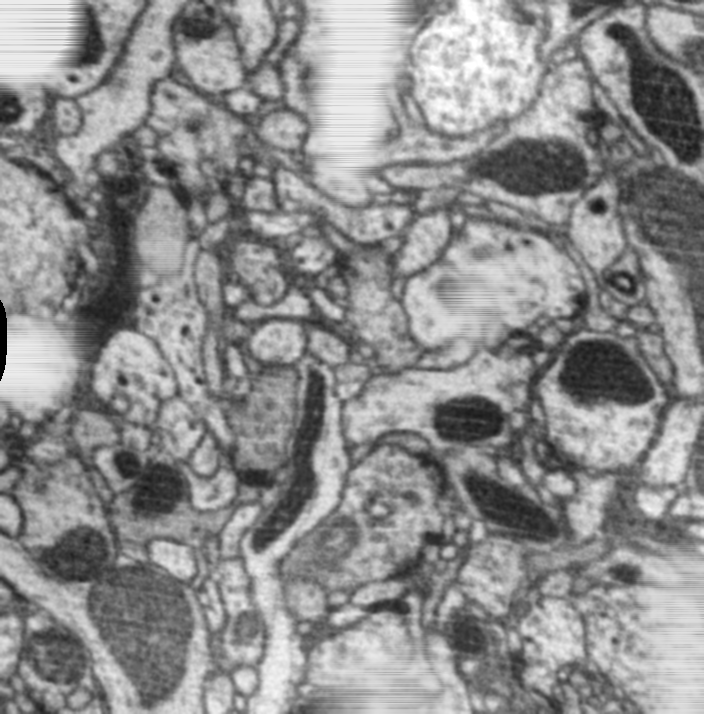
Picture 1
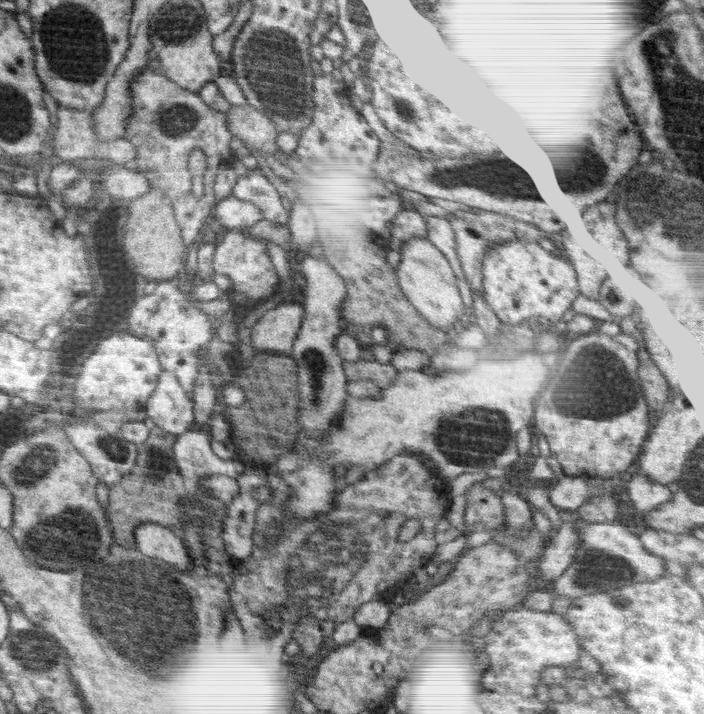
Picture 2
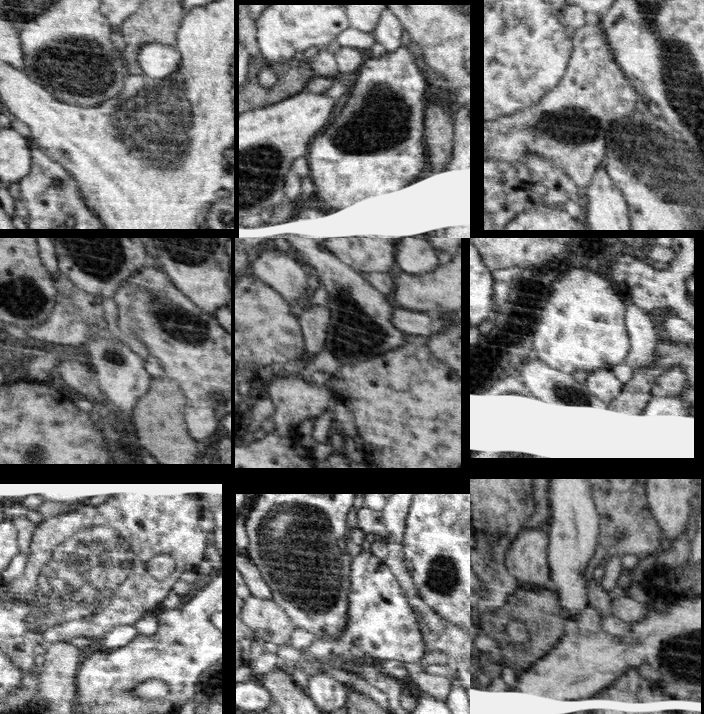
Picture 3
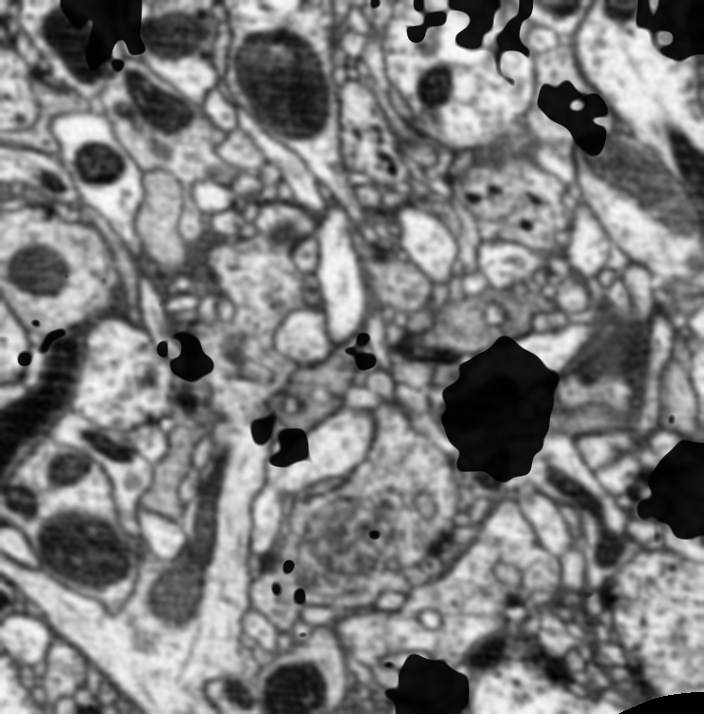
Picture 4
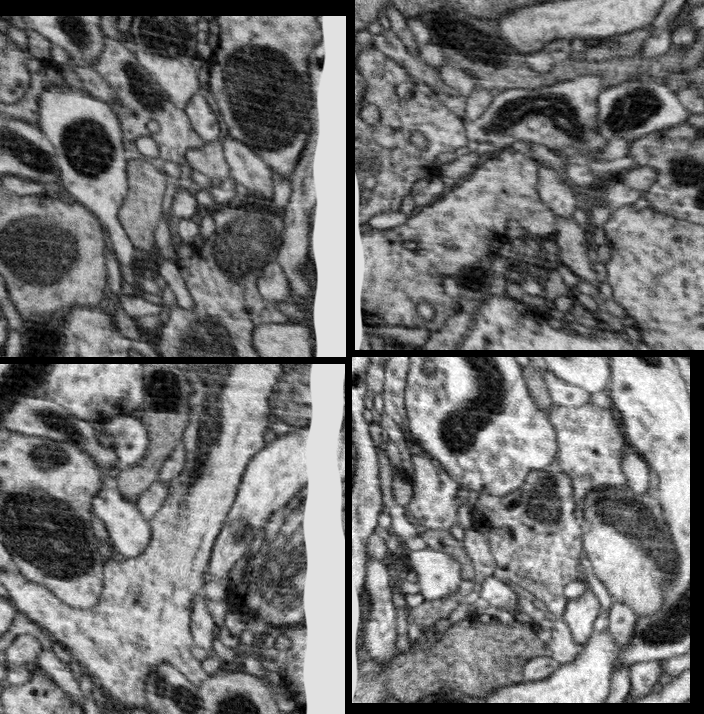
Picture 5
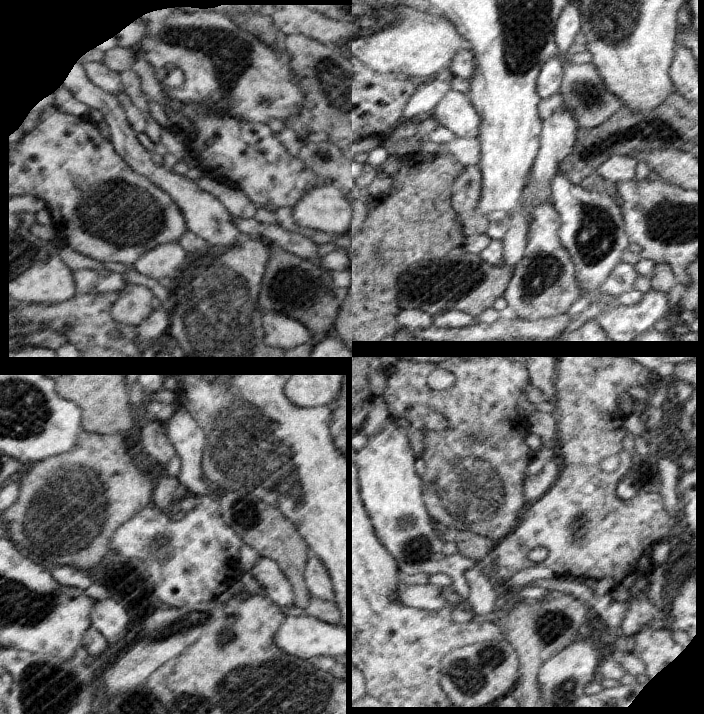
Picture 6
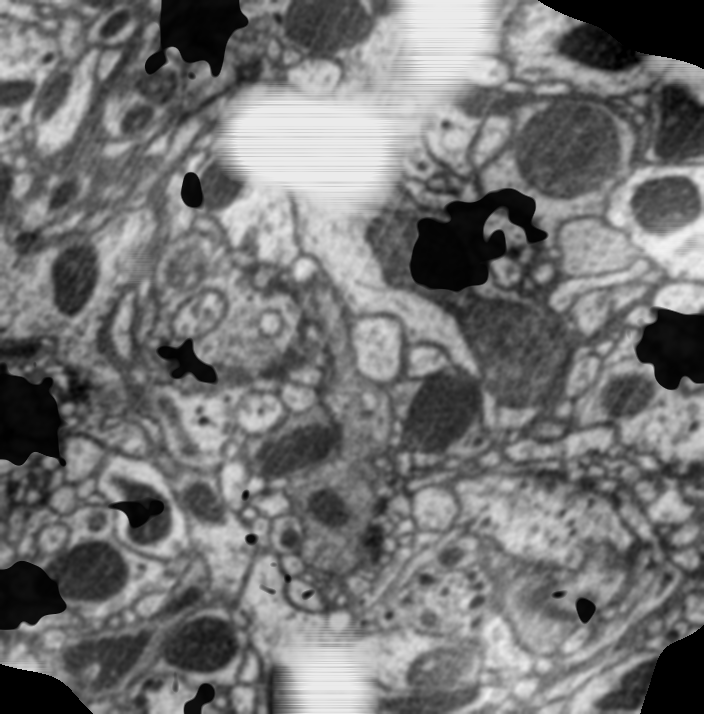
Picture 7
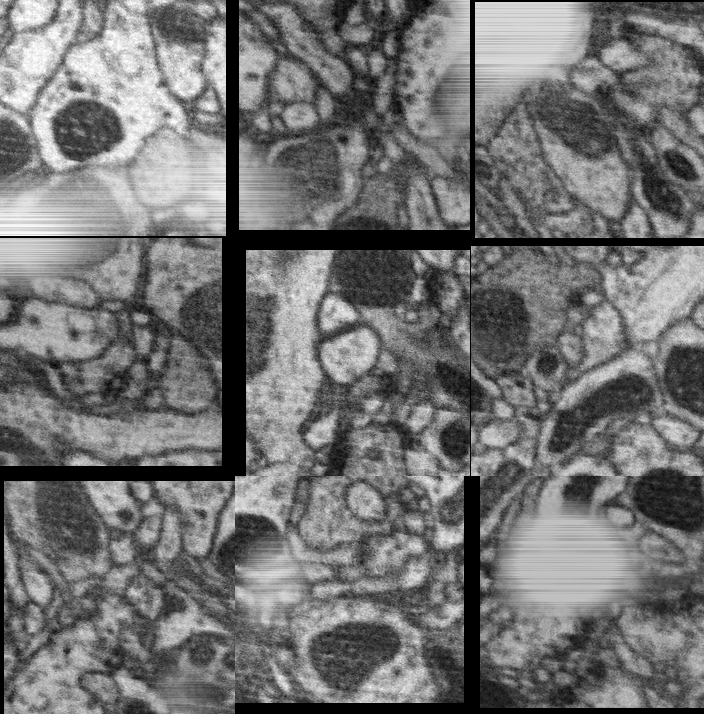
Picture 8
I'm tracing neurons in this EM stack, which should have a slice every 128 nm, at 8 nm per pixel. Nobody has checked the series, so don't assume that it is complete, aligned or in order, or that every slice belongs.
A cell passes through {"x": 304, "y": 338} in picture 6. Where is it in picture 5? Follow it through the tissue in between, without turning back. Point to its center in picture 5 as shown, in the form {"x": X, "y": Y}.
{"x": 273, "y": 285}

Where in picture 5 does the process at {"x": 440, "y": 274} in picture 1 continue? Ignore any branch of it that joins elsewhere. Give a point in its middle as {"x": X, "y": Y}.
{"x": 440, "y": 574}

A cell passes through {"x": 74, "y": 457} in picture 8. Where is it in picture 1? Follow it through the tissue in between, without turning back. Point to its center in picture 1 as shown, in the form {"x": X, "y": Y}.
{"x": 178, "y": 559}

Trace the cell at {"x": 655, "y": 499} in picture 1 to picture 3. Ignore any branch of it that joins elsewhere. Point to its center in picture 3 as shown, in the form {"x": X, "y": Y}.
{"x": 415, "y": 255}

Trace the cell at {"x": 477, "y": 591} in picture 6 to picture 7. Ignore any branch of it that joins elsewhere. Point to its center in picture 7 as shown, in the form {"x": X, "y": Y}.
{"x": 181, "y": 215}

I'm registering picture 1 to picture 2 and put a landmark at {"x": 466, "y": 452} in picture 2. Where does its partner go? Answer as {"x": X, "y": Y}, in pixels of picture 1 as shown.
{"x": 454, "y": 431}

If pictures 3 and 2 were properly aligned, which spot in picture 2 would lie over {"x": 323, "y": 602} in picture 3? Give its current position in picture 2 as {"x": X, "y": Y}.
{"x": 297, "y": 118}

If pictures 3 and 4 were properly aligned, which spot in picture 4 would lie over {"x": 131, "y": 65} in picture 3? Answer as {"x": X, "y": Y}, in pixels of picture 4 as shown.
{"x": 144, "y": 549}

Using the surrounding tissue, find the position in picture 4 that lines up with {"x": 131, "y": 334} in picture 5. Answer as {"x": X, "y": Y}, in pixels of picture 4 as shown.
{"x": 150, "y": 335}

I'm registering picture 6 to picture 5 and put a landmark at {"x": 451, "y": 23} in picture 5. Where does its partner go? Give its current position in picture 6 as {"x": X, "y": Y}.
{"x": 420, "y": 285}

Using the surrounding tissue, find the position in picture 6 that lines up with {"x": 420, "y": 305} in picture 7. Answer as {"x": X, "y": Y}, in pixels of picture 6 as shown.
{"x": 268, "y": 402}

